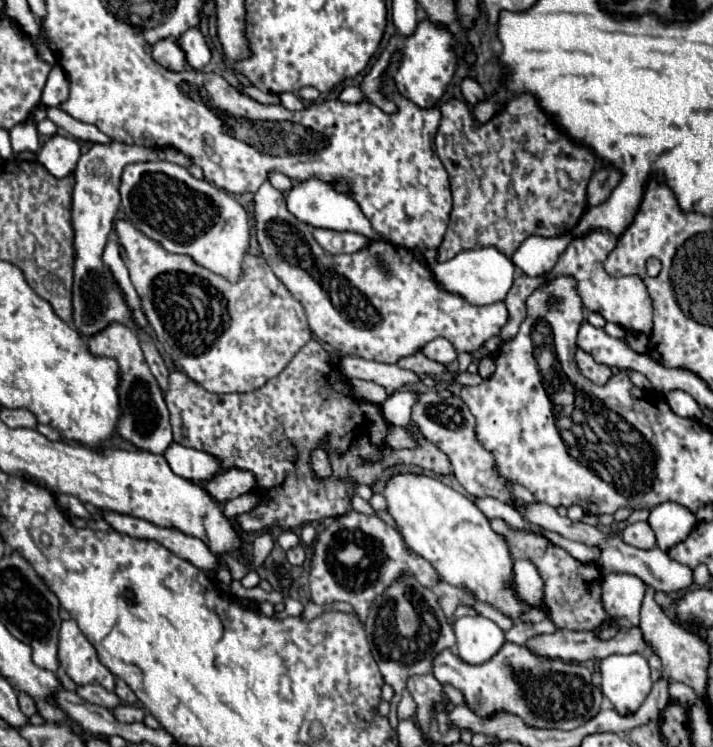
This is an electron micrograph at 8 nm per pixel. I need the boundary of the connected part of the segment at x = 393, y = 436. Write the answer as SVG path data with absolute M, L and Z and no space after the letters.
M391 426L387 442L393 448L413 448L415 446L415 440L411 440L411 436L407 434L407 428L403 428L403 426L395 426L395 428Z

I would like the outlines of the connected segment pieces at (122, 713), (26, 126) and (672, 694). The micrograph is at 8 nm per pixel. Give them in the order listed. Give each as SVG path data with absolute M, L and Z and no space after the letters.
M119 704L113 710L113 714L121 722L143 722L143 718L145 718L145 710L143 708L139 708L139 706L127 706L127 704Z
M33 120L17 124L15 128L9 130L9 136L11 136L11 146L13 146L15 154L19 154L23 150L29 150L29 152L39 150L39 132L37 132L37 126Z
M673 682L669 686L669 698L677 700L677 702L683 702L687 706L693 706L695 700L697 700L695 694L693 694L693 690L689 686L685 686L685 684L679 684L679 682Z

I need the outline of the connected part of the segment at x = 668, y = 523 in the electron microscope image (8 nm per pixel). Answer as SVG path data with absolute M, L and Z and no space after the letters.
M665 502L651 510L647 522L657 536L657 546L667 552L691 534L697 524L697 518L691 510L683 508L681 504Z

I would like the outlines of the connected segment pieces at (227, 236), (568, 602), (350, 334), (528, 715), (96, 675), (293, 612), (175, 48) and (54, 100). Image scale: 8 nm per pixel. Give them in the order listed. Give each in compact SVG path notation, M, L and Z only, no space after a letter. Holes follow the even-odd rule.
M143 162L143 164L129 164L123 170L121 184L119 184L119 194L121 194L121 210L125 212L127 220L139 228L147 238L163 244L167 252L173 254L185 254L195 260L195 264L235 282L243 274L243 256L249 254L249 242L251 242L251 232L249 232L249 218L245 208L225 190L217 188L215 184L209 184L207 180L197 180L193 178L187 168L171 164L171 162Z
M491 520L491 526L497 534L507 538L515 560L527 558L539 568L545 580L545 606L549 608L549 614L557 628L595 630L601 624L605 624L607 614L601 604L601 580L597 576L595 564L581 564L579 560L569 556L563 548L553 546L547 538L533 532L511 530L503 520Z
M265 182L255 194L255 218L257 218L257 240L263 258L273 268L277 278L287 286L287 290L297 298L307 314L311 331L331 348L347 356L359 356L365 360L375 360L383 364L397 364L401 358L411 356L423 348L423 344L435 338L447 338L457 352L477 352L489 338L499 336L501 328L509 320L509 312L503 302L489 306L473 306L465 298L443 290L429 266L415 256L415 252L395 246L385 240L373 240L367 248L349 254L345 258L335 258L325 252L313 238L313 228L299 222L285 204L283 192Z
M505 642L503 648L487 662L483 664L467 664L463 662L453 650L447 648L447 652L441 652L435 656L433 674L441 684L451 684L463 692L467 708L471 708L479 718L493 716L495 712L511 712L519 716L527 726L531 728L559 728L559 730L573 730L587 720L591 720L599 708L601 708L601 690L593 686L591 672L581 664L563 662L559 658L541 658L527 646L517 646L511 642ZM481 696L481 708L475 704L475 698Z
M75 620L61 624L59 662L75 684L99 684L107 692L115 692L115 676L101 664L95 646L83 636Z
M287 598L285 600L285 610L281 614L275 614L277 618L285 618L285 616L301 616L305 610L305 606L299 602L299 600L293 600L293 598Z
M173 38L157 42L153 46L153 58L155 58L157 64L161 64L167 70L173 70L173 72L183 72L183 70L189 68L183 48L179 48L177 40L173 40Z
M53 66L51 74L47 78L41 102L55 104L55 108L57 108L57 104L63 104L63 100L67 100L67 96L69 96L69 80L61 66Z

